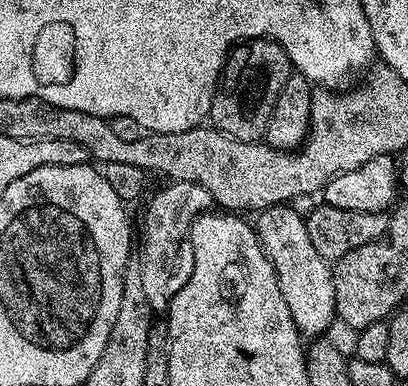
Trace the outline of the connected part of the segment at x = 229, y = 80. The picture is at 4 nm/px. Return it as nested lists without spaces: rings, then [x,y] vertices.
[[[253,39],[237,44],[224,62],[218,92],[212,97],[211,124],[239,141],[263,142],[278,95],[293,73],[291,59],[275,41]]]

